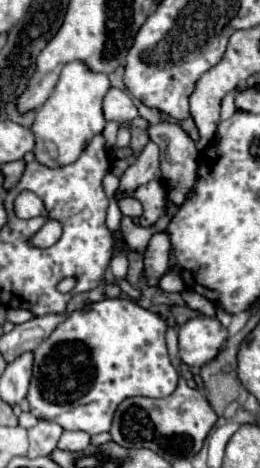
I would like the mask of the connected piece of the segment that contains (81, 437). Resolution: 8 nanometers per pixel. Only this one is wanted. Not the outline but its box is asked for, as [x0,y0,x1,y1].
[58,432,90,450]

